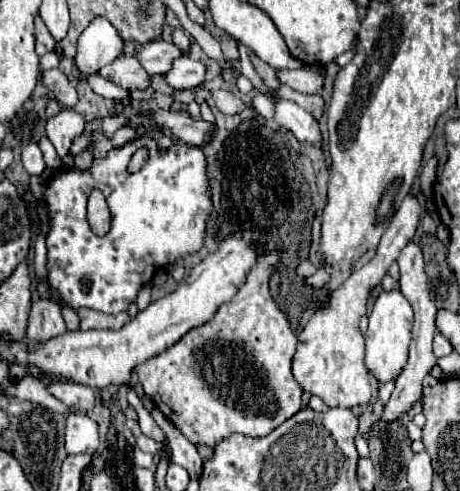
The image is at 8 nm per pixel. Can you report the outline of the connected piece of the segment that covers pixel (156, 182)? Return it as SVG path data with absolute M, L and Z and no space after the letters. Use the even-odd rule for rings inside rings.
M141 136L125 144L123 148L109 150L105 158L93 158L91 168L87 170L77 170L75 166L59 168L57 174L53 174L49 180L43 182L43 202L51 220L51 228L47 234L49 286L55 288L63 298L63 302L67 302L73 308L91 308L105 314L119 314L125 312L129 304L135 302L139 288L151 282L159 266L167 268L185 254L199 252L199 248L203 246L205 228L213 212L213 202L209 194L209 176L207 176L207 156L199 146L189 146L185 142L175 142L167 152L161 152L157 140L153 140L151 136ZM141 146L149 148L149 160L139 172L129 174L127 164L133 152ZM93 188L99 188L103 192L111 212L111 230L105 236L93 234L85 218L87 198ZM83 248L119 248L119 254L115 260L107 260L105 254L103 264L99 268L99 258L93 258L95 256L93 252L83 252ZM83 282L87 282L89 288L87 292L83 292Z

